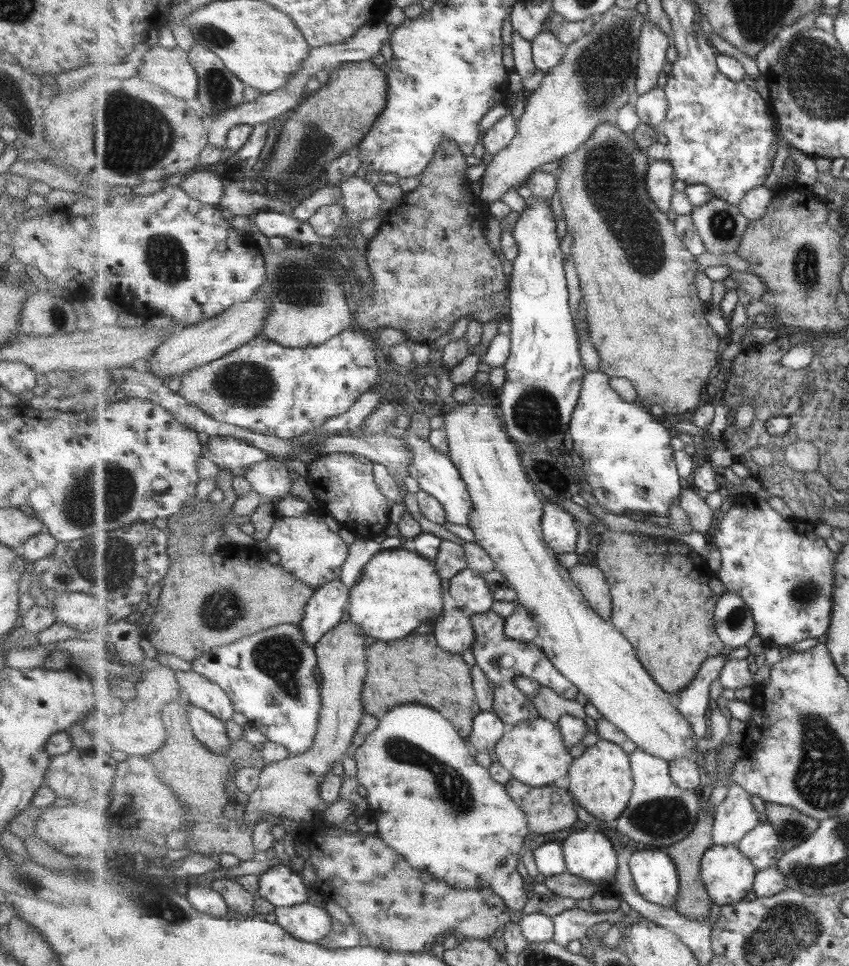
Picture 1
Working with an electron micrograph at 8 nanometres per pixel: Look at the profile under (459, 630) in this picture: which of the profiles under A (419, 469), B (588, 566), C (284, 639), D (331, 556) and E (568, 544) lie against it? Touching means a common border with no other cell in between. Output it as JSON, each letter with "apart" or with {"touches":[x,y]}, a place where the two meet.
{"A":"apart","B":"apart","C":"apart","D":"apart","E":"apart"}

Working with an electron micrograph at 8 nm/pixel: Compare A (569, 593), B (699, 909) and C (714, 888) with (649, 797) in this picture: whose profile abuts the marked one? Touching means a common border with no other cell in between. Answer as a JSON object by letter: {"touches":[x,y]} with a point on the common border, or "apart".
{"A":{"touches":[654,754]},"B":{"touches":[690,832]},"C":"apart"}

